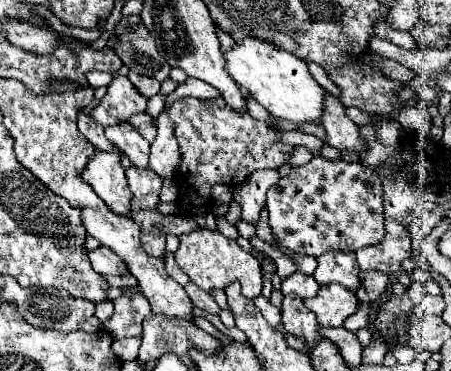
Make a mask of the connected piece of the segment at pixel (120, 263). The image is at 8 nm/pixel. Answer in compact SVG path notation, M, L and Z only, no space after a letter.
M97 247L89 251L89 261L91 261L91 267L101 275L127 275L129 273L125 261L107 247Z

